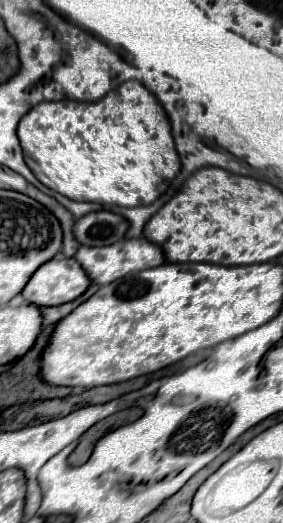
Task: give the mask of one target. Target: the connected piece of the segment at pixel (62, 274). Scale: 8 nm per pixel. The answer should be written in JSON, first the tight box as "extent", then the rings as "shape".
{"extent":[22,255,90,305],"shape":[[[62,255],[40,265],[36,273],[26,283],[22,295],[32,305],[60,305],[74,301],[90,285],[88,275],[76,263],[76,259],[66,259]]]}

